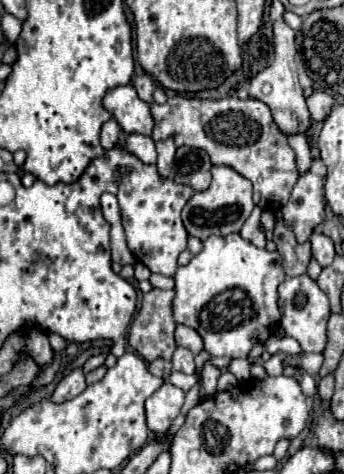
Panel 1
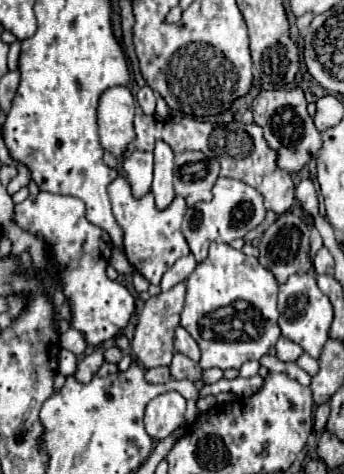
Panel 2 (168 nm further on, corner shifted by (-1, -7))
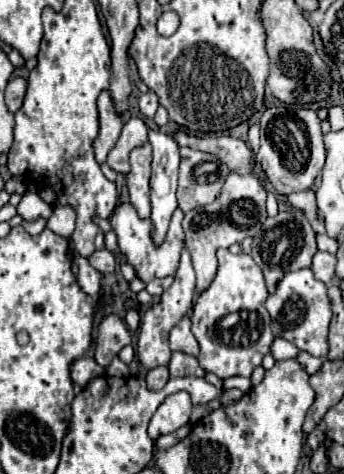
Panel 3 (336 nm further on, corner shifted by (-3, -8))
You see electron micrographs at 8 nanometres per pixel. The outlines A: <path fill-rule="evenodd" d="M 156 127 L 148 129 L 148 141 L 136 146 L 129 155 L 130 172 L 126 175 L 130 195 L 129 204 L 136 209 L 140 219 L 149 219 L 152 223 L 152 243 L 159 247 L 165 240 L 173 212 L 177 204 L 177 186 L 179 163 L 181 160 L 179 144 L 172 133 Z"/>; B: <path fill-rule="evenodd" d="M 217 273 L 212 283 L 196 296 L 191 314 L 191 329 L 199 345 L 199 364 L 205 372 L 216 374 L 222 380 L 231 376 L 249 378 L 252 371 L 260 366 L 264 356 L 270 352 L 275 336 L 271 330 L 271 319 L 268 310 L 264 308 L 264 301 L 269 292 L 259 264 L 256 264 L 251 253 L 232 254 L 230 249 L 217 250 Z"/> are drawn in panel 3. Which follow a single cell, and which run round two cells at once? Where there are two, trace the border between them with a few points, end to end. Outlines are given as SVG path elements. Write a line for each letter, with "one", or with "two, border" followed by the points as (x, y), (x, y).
A: two, border (148, 141), (152, 151), (148, 181), (150, 189), (149, 218)
B: one

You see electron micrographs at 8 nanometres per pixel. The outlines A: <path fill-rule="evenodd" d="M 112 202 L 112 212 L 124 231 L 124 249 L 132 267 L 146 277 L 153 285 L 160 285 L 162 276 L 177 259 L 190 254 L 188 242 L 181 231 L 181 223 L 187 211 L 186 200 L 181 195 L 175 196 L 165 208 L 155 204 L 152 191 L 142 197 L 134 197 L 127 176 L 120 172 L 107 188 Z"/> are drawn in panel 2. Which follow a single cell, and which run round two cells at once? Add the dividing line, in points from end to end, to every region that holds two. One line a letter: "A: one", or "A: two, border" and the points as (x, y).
A: one

